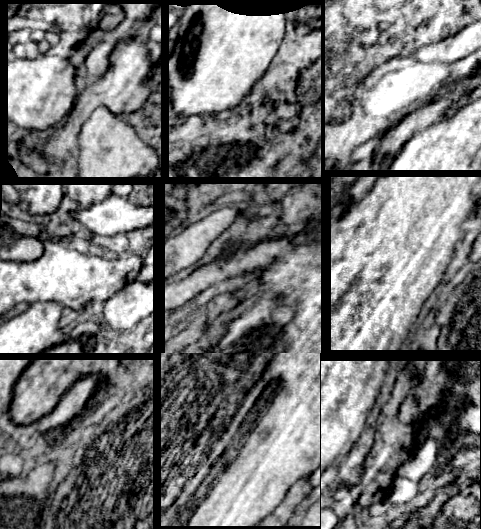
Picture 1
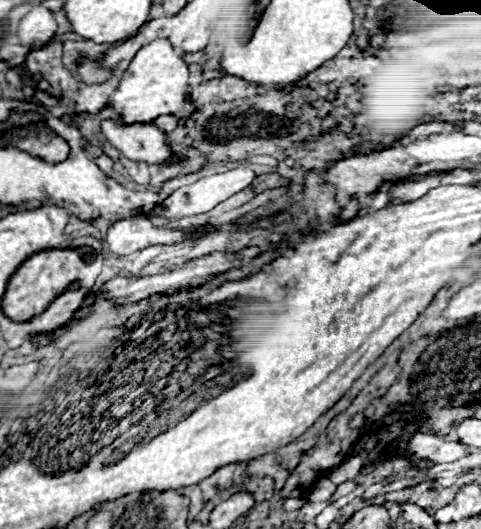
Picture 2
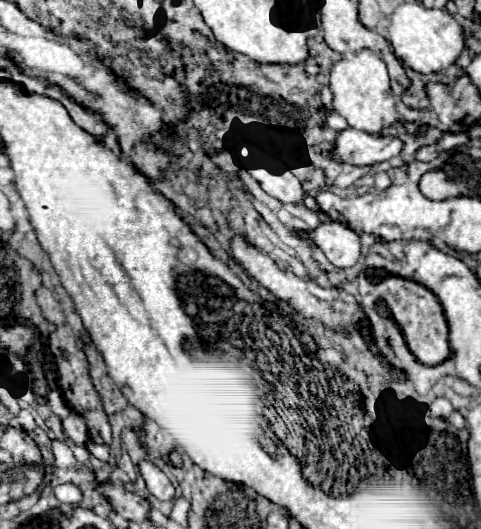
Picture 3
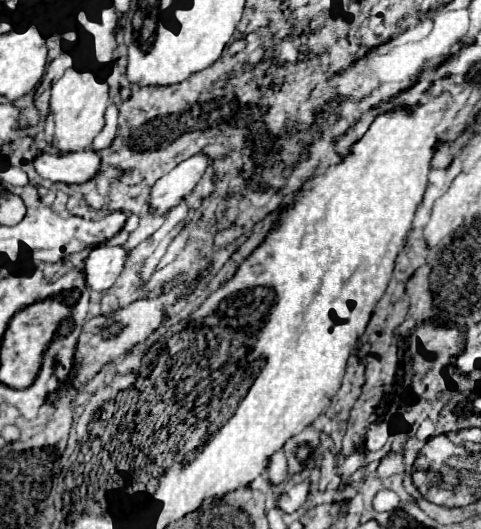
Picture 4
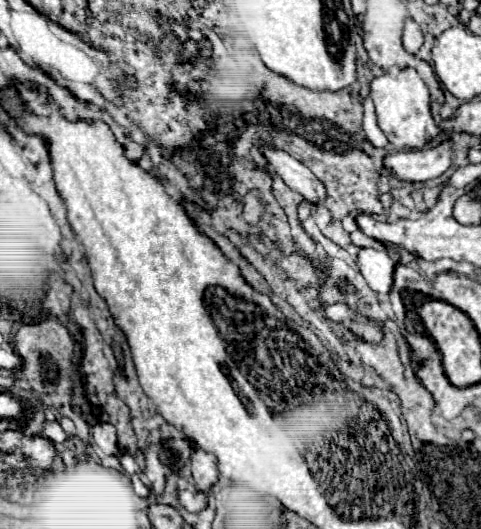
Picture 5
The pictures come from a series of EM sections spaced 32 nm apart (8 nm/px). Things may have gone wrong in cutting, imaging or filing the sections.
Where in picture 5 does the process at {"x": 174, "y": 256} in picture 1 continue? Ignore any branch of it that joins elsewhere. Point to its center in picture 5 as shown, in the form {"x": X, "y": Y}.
{"x": 298, "y": 177}

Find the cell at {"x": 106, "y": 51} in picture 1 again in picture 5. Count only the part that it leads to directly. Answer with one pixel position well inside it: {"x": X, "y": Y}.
{"x": 412, "y": 41}

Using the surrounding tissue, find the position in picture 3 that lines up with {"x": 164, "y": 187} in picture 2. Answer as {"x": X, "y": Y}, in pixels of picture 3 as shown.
{"x": 315, "y": 183}

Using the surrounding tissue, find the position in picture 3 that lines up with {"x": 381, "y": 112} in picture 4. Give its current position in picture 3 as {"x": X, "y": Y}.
{"x": 57, "y": 104}

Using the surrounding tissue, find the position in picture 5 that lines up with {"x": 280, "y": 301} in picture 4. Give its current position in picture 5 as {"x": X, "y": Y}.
{"x": 200, "y": 301}

